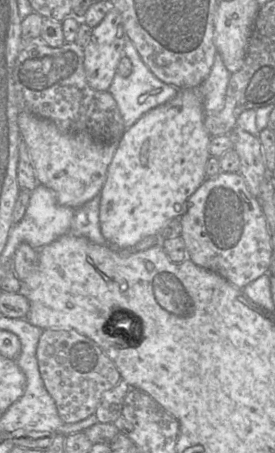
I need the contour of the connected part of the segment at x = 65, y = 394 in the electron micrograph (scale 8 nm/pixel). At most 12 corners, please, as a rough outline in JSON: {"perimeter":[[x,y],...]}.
{"perimeter":[[44,330],[36,357],[66,424],[122,379],[76,330]]}

